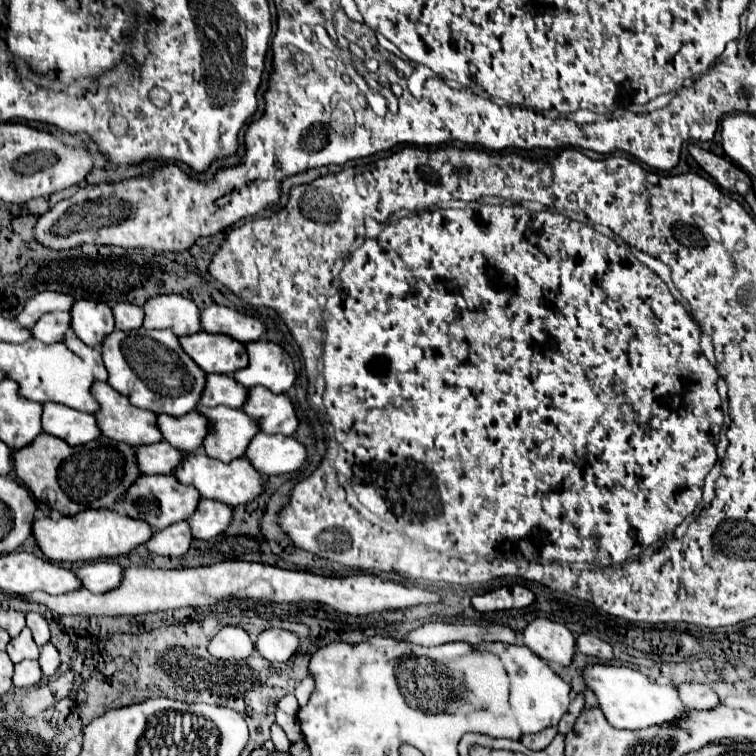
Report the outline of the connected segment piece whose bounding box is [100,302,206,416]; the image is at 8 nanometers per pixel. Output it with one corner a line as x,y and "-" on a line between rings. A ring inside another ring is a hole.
116,304
112,308
116,332
112,332
100,346
104,364
108,368
108,384
124,394
134,406
152,410
156,414
184,416
194,408
162,408
164,402
200,402
206,388
206,372
184,354
178,336
170,330
148,330
140,328
144,324
144,310
136,304
-
136,328
136,330
134,330
-
130,330
130,332
118,332

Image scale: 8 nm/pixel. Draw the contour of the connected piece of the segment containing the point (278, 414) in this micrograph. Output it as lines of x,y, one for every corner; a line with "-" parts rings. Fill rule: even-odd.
264,386
250,388
248,402
242,410
260,422
262,432
294,436
298,430
298,416
292,400
286,394
274,394

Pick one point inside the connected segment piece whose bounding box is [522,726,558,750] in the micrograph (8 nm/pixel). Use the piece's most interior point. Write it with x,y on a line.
535,741

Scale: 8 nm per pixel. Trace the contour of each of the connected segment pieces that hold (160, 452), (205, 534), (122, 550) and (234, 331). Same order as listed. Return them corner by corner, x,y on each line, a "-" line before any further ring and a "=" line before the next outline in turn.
158,442
152,446
138,448
136,456
140,458
142,474
172,474
180,466
180,462
188,456
188,452
170,446
168,442
=
200,500
200,506
192,518
188,518
192,526
192,536
198,540
210,540
228,530
232,524
232,508
218,500
=
84,510
74,516
62,516
58,520
44,516
36,520
34,538
44,556
54,562
94,562
98,558
116,558
130,554
138,546
152,538
152,528
130,516
122,516
114,510
=
220,304
202,310
202,328
212,334
228,334
238,342
256,342
268,330
268,326
260,318

